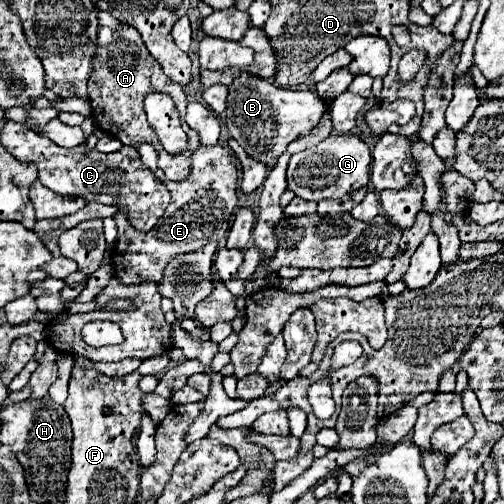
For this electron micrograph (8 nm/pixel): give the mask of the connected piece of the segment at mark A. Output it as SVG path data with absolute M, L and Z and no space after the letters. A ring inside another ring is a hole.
M99 12L97 18L99 18L99 40L97 40L99 50L95 56L93 76L89 78L89 102L93 108L95 126L119 138L123 144L129 144L129 146L141 144L141 142L151 144L159 152L159 166L165 172L167 180L173 180L173 182L185 180L191 174L189 160L193 152L197 150L197 146L201 146L201 142L199 142L197 132L191 129L184 120L187 98L183 94L181 84L171 82L171 78L163 74L159 62L149 54L149 50L145 48L141 40L141 34L133 26L121 24L109 12ZM149 88L161 88L163 92L169 92L169 96L175 100L181 126L188 136L187 150L181 156L169 156L161 148L161 142L157 140L157 136L153 134L153 128L147 122L147 116L143 110L143 98L145 98L145 92L149 92Z

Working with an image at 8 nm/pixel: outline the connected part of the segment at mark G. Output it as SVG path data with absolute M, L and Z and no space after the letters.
M331 134L315 148L293 154L287 166L287 188L303 198L319 202L323 198L341 198L369 184L371 150L355 134Z

